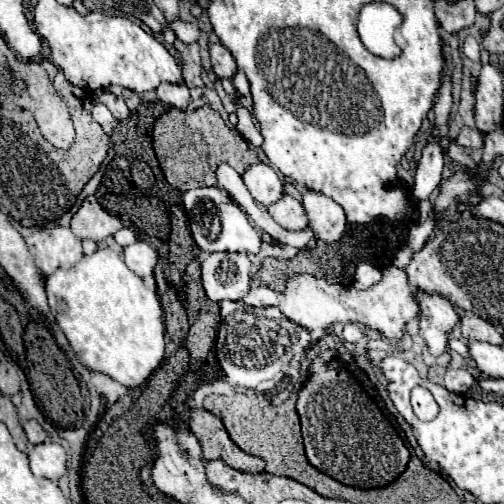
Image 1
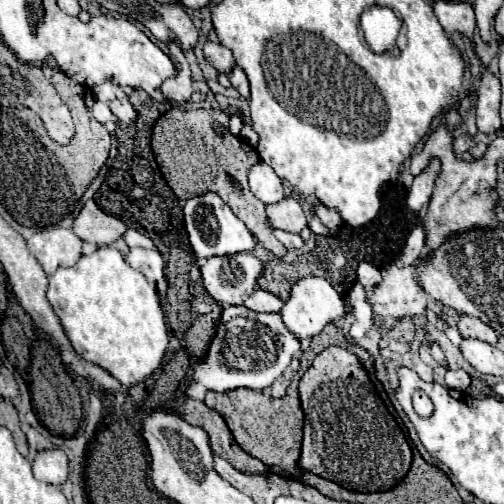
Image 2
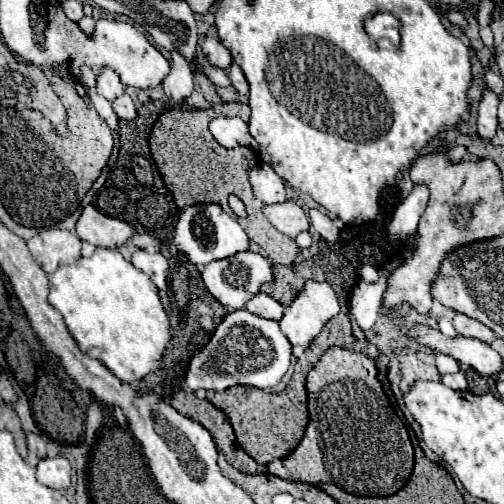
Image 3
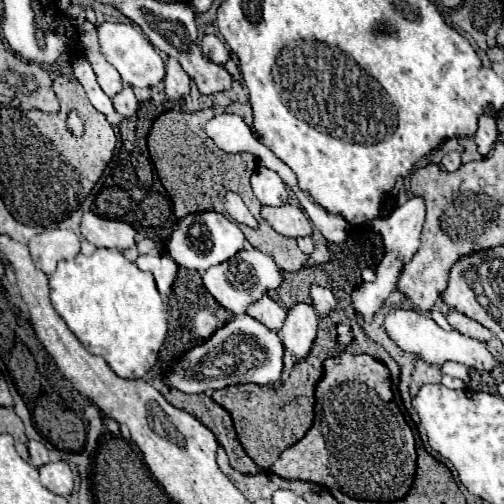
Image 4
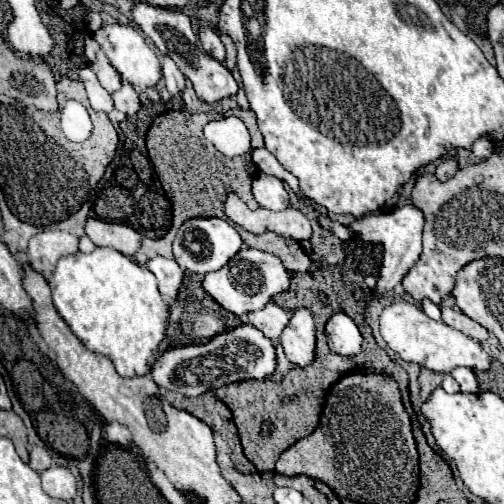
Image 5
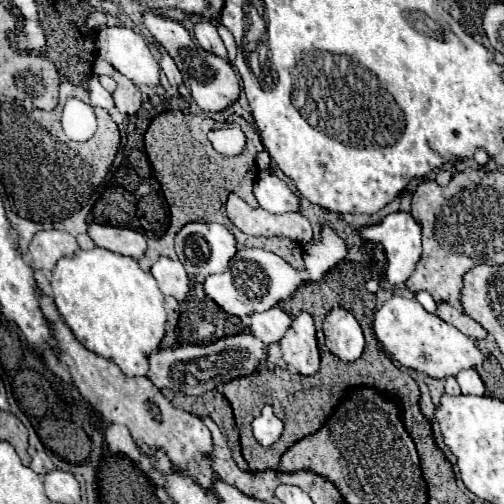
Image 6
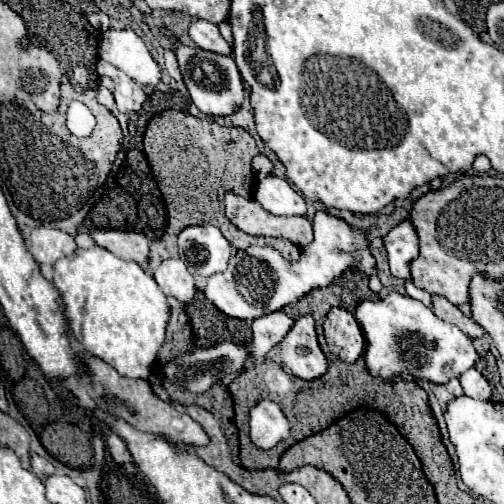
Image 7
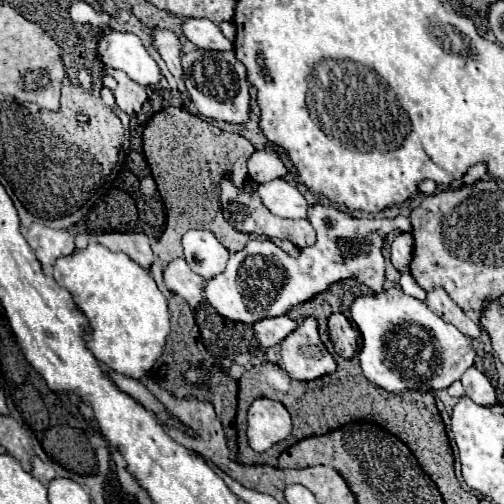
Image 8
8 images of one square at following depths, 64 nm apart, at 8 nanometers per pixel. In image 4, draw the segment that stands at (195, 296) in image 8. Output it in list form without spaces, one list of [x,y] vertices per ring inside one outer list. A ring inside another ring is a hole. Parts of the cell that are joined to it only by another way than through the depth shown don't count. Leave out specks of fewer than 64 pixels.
[[[138,256],[136,266],[140,270],[148,270],[154,274],[156,284],[158,284],[158,292],[162,294],[164,300],[168,300],[168,296],[172,294],[174,280],[176,280],[178,264],[168,256]]]

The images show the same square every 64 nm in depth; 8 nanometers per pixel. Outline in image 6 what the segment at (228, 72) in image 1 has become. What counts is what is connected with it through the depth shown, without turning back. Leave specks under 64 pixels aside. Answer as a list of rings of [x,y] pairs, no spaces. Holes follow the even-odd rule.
[[[202,20],[198,24],[194,24],[194,30],[192,30],[194,38],[198,40],[198,44],[206,50],[206,52],[212,52],[220,58],[226,58],[228,52],[226,52],[226,46],[222,42],[222,38],[218,36],[218,30],[214,26],[214,22],[208,22],[208,20]]]

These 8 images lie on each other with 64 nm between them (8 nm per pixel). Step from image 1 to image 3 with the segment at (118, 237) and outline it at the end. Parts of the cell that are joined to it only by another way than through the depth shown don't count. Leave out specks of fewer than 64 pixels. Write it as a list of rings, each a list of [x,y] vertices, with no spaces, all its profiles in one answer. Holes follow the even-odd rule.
[[[134,234],[132,236],[132,244],[136,246],[136,248],[144,248],[144,250],[148,250],[148,252],[158,252],[160,250],[160,240],[156,240],[156,238],[152,238],[150,234]]]

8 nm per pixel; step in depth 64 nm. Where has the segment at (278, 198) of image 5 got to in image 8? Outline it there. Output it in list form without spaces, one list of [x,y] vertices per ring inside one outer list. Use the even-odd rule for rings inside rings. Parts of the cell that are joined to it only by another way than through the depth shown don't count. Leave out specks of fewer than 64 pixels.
[[[272,180],[260,184],[258,194],[264,206],[280,218],[308,218],[308,202],[298,188],[286,180]]]

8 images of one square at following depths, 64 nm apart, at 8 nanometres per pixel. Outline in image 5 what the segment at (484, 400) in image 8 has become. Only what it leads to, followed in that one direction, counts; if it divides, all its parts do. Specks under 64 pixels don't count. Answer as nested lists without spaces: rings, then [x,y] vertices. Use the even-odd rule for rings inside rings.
[[[472,368],[454,370],[452,376],[454,376],[454,380],[460,384],[460,390],[462,390],[462,392],[472,392],[472,394],[478,392],[478,380],[476,380]]]

